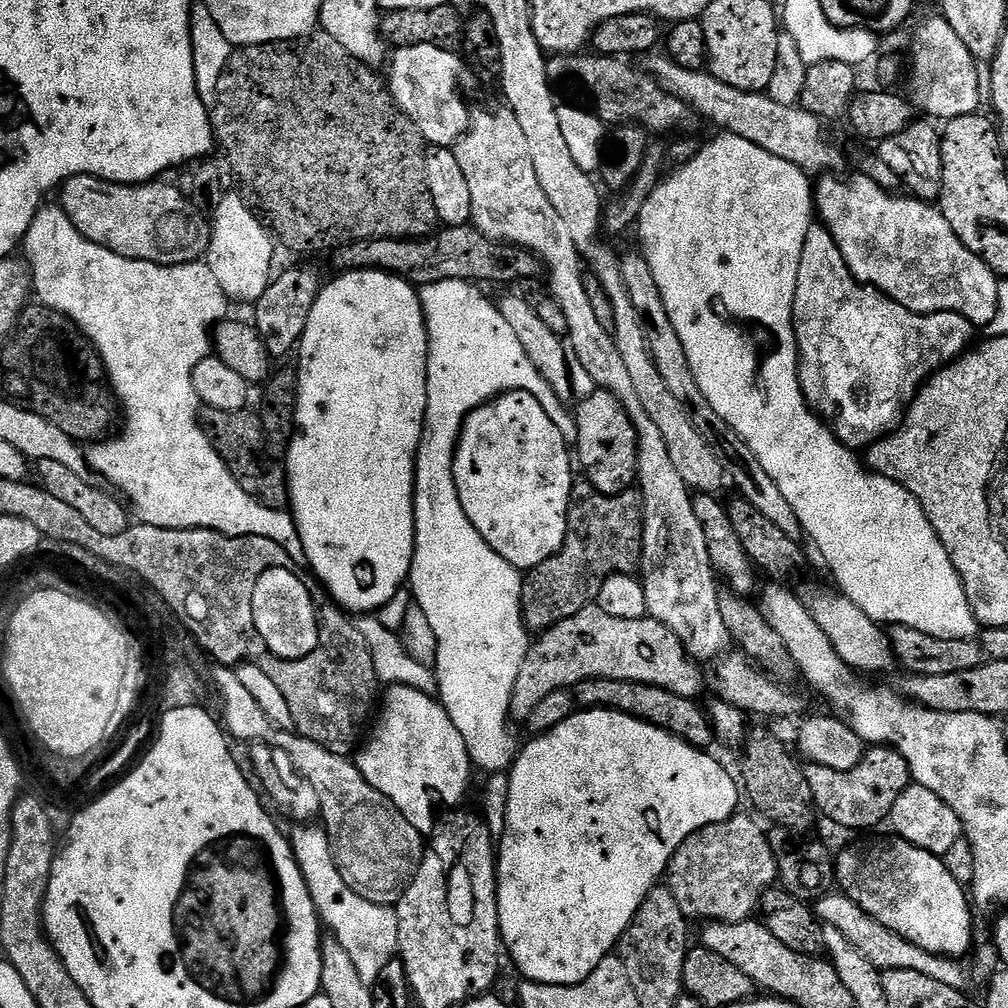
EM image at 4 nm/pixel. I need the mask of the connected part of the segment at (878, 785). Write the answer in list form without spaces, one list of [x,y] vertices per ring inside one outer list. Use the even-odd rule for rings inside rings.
[[[876,746],[870,752],[870,764],[872,760],[872,769],[869,772],[857,770],[854,772],[839,772],[830,770],[826,766],[805,763],[803,765],[804,777],[810,786],[813,805],[818,809],[819,815],[828,820],[833,820],[840,828],[876,828],[880,823],[887,821],[894,810],[894,802],[898,802],[898,794],[906,790],[908,785],[913,783],[910,774],[910,766],[906,766],[906,758],[898,754],[898,750]]]

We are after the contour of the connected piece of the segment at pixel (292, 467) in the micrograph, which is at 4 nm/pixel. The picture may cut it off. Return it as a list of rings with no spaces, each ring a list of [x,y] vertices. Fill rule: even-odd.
[[[375,268],[354,272],[344,270],[339,273],[337,280],[332,280],[323,285],[314,302],[314,310],[310,310],[310,322],[306,322],[304,337],[300,339],[298,353],[300,352],[300,364],[298,363],[298,387],[296,389],[296,424],[294,420],[294,431],[291,433],[288,444],[288,460],[286,459],[286,471],[288,474],[288,494],[290,497],[290,515],[296,521],[296,529],[302,538],[304,553],[308,559],[307,567],[320,579],[324,591],[341,609],[355,614],[372,614],[376,608],[384,608],[400,592],[400,587],[409,583],[412,575],[412,563],[414,562],[414,550],[416,549],[416,523],[414,522],[414,494],[416,493],[416,455],[420,449],[420,439],[424,436],[424,415],[426,414],[426,398],[428,397],[428,334],[427,326],[424,325],[424,312],[420,305],[419,291],[413,285],[407,284],[401,276],[391,276],[388,272],[381,272]]]

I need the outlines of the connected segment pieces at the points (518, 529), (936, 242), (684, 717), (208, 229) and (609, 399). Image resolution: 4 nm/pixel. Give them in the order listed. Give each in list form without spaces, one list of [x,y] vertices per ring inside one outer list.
[[[505,392],[496,397],[495,400],[489,400],[480,408],[475,408],[473,412],[464,418],[464,429],[460,432],[460,442],[456,446],[456,457],[454,458],[454,482],[458,486],[458,498],[462,498],[462,510],[466,510],[466,518],[474,522],[474,530],[486,538],[488,545],[496,551],[506,562],[510,562],[515,568],[521,570],[531,570],[537,568],[546,558],[553,556],[562,546],[566,538],[568,529],[568,509],[572,502],[572,485],[574,475],[572,476],[572,464],[574,468],[574,456],[570,451],[567,442],[563,440],[562,434],[554,426],[554,422],[546,410],[539,404],[538,398],[534,398],[526,392]]]
[[[824,174],[819,177],[820,184],[818,180],[814,188],[814,208],[818,213],[819,223],[827,228],[829,234],[832,235],[838,250],[842,250],[842,258],[848,269],[852,271],[854,279],[859,280],[862,284],[868,284],[872,288],[877,288],[879,292],[886,294],[894,302],[906,306],[906,310],[920,312],[924,316],[931,312],[953,312],[962,315],[963,318],[968,319],[975,326],[986,325],[990,322],[990,318],[994,318],[994,310],[998,310],[998,278],[990,270],[990,266],[986,266],[986,262],[982,262],[982,258],[978,258],[978,254],[966,250],[966,246],[958,238],[958,234],[954,234],[950,222],[946,222],[946,218],[940,212],[939,207],[917,200],[908,194],[897,194],[882,190],[882,186],[878,186],[878,182],[859,174],[853,174],[849,180],[839,180],[836,176],[839,175]]]
[[[594,678],[579,685],[578,700],[579,703],[581,700],[584,708],[613,708],[615,712],[625,712],[639,720],[646,720],[649,724],[679,736],[690,746],[701,750],[711,749],[711,744],[714,744],[709,713],[705,709],[703,712],[696,700],[687,700],[670,690],[662,690],[658,686],[639,684],[638,682],[622,682],[610,678]]]
[[[75,176],[64,181],[59,189],[58,200],[59,207],[64,209],[64,213],[70,218],[70,222],[74,222],[74,226],[86,238],[90,238],[90,242],[94,242],[98,246],[102,246],[106,250],[110,250],[114,254],[118,254],[122,258],[130,258],[131,260],[141,260],[142,262],[154,262],[155,264],[195,264],[207,253],[208,243],[212,241],[212,226],[209,217],[203,216],[201,209],[193,204],[187,195],[184,196],[172,184],[160,184],[161,182],[149,182],[146,184],[115,184],[109,180],[103,180],[97,176]]]
[[[592,390],[592,393],[574,408],[578,426],[578,440],[574,447],[578,464],[584,467],[583,475],[602,494],[617,496],[636,484],[638,446],[636,431],[630,414],[622,402],[609,392]]]

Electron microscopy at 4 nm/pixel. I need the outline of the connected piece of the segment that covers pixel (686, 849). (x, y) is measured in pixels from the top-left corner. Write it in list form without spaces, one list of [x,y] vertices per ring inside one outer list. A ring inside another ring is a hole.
[[[743,814],[690,834],[670,858],[666,873],[670,894],[674,894],[682,914],[692,922],[717,920],[737,924],[753,919],[762,894],[777,880],[776,855],[772,853],[767,831]]]

